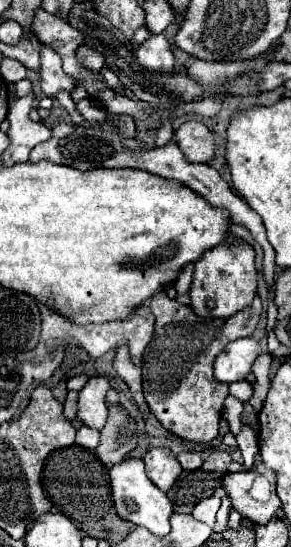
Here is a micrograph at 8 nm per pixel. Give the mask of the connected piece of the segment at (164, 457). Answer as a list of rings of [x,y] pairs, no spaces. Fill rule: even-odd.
[[[151,448],[143,460],[147,478],[163,492],[167,492],[183,472],[175,454],[167,448]]]

